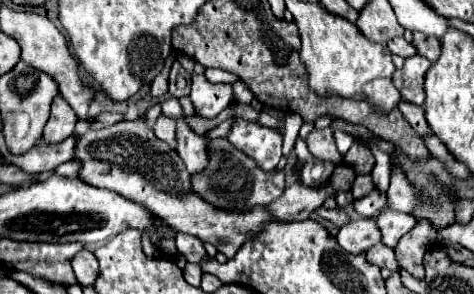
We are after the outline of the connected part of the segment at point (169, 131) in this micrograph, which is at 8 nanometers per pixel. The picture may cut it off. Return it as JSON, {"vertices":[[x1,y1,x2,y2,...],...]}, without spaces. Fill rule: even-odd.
{"vertices":[[161,114,159,120,157,120,157,124,155,124,155,128,153,128,153,132,155,132,155,136,159,140,169,142,171,150,177,148,177,128,175,128,175,122,171,122,171,118,167,118,167,116]]}

